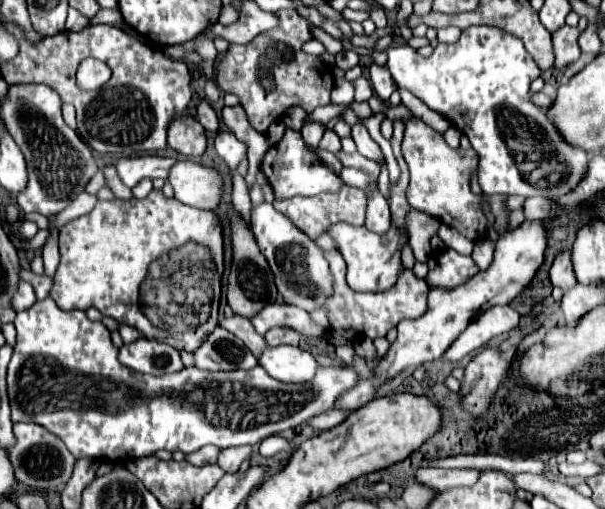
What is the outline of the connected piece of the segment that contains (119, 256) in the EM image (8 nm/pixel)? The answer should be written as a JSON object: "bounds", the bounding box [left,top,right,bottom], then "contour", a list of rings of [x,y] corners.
{"bounds":[50,189,224,351],"contour":[[[152,189],[144,199],[112,199],[98,201],[96,207],[68,221],[60,229],[60,265],[54,275],[54,287],[50,297],[58,303],[60,309],[72,311],[88,307],[96,307],[102,315],[116,319],[118,323],[132,325],[146,339],[160,339],[160,329],[154,327],[140,311],[138,305],[138,287],[146,277],[148,265],[158,259],[162,253],[184,245],[186,241],[198,241],[212,251],[216,263],[216,279],[212,283],[214,297],[208,321],[196,327],[194,331],[168,333],[164,337],[166,343],[176,347],[178,351],[196,351],[198,345],[214,331],[218,325],[219,305],[221,297],[221,277],[224,271],[224,239],[222,239],[222,223],[214,215],[214,211],[202,211],[180,203],[174,197],[164,197],[162,191]]]}

